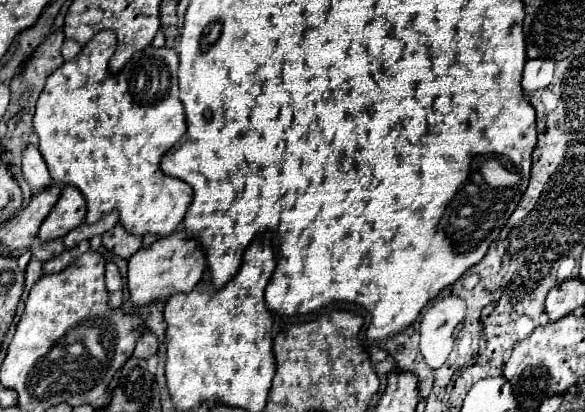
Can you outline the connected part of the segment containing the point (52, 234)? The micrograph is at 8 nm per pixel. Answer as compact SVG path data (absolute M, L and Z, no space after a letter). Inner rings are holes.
M66 186L60 194L60 200L56 202L48 218L42 222L38 230L38 238L42 242L64 238L70 230L82 224L84 216L86 216L84 196L74 186Z

